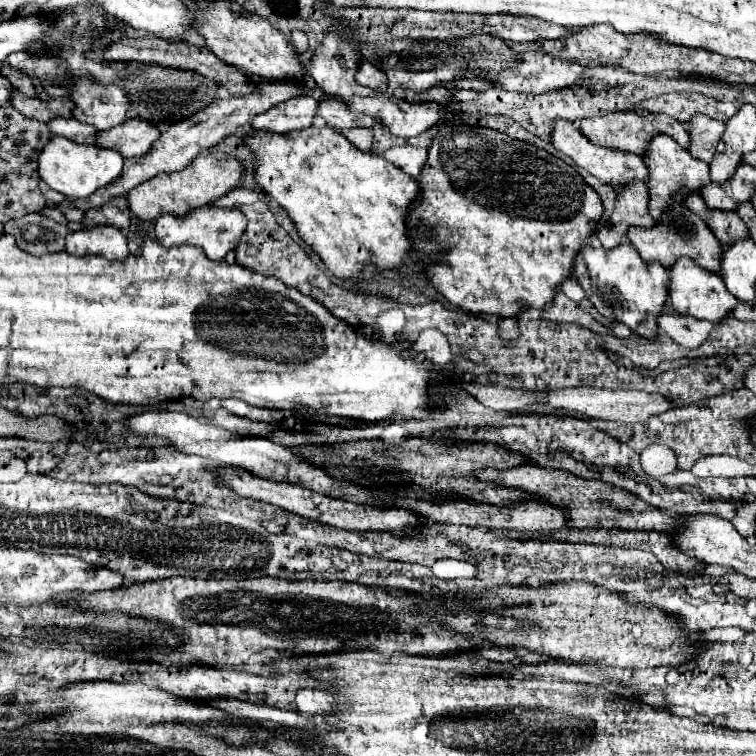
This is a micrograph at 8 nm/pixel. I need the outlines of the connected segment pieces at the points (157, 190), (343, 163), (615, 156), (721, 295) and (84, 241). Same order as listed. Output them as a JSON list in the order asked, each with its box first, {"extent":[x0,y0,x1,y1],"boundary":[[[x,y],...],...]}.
[{"extent":[126,152,242,220],"boundary":[[[208,152],[194,158],[190,166],[186,166],[180,172],[156,174],[154,178],[142,182],[140,186],[136,186],[134,190],[126,194],[126,202],[128,202],[130,212],[140,220],[156,220],[162,214],[184,216],[194,208],[206,206],[222,198],[228,190],[232,190],[238,184],[240,176],[242,176],[242,166],[236,158],[228,154],[220,154],[220,152]]]},{"extent":[242,126,418,280],"boundary":[[[310,126],[306,130],[294,130],[294,134],[250,130],[242,142],[254,156],[256,184],[290,214],[302,240],[314,248],[334,276],[356,280],[366,264],[374,264],[378,270],[398,268],[406,258],[414,256],[406,238],[404,218],[408,206],[416,200],[418,184],[416,178],[408,176],[386,158],[374,152],[358,150],[348,138],[330,126]]]},{"extent":[552,118,646,186],"boundary":[[[556,118],[554,120],[554,128],[552,128],[552,146],[560,152],[564,152],[566,156],[570,156],[580,168],[588,170],[592,176],[596,176],[598,180],[612,184],[612,186],[622,186],[628,184],[632,180],[646,180],[646,164],[638,154],[632,154],[628,150],[614,150],[614,148],[604,148],[598,144],[592,144],[574,122],[564,120],[564,118]]]},{"extent":[668,258,738,324],"boundary":[[[678,258],[678,262],[670,268],[668,298],[670,298],[672,308],[678,314],[692,316],[698,320],[710,320],[712,324],[718,324],[722,318],[726,318],[726,314],[730,310],[734,310],[734,306],[738,302],[734,298],[734,294],[730,294],[730,290],[726,290],[726,284],[722,282],[722,278],[718,278],[718,274],[706,272],[702,266],[696,266],[694,260],[690,260],[690,258]]]},{"extent":[66,226,128,260],"boundary":[[[92,226],[66,236],[66,252],[74,256],[98,254],[108,260],[124,260],[128,256],[128,240],[116,226]]]}]

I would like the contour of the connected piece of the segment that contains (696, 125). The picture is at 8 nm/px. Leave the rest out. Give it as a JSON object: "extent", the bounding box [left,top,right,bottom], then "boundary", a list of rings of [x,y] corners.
{"extent":[688,114,724,162],"boundary":[[[696,114],[688,122],[688,128],[690,128],[688,152],[698,160],[710,162],[710,158],[714,156],[714,146],[722,136],[724,122],[718,122],[706,114]]]}

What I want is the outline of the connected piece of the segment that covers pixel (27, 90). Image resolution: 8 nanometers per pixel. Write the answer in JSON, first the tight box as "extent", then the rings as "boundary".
{"extent":[14,75,37,97],"boundary":[[[21,75],[20,78],[18,78],[14,82],[14,87],[18,91],[20,91],[22,94],[28,96],[28,97],[37,97],[37,91],[35,87],[33,86],[33,83],[31,81],[31,78],[27,75]]]}

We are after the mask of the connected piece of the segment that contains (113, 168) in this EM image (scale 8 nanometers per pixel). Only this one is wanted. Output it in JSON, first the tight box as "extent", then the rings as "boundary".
{"extent":[38,136,124,200],"boundary":[[[54,136],[40,152],[38,174],[52,190],[62,192],[70,200],[76,200],[76,198],[88,198],[92,192],[112,182],[122,172],[122,164],[124,158],[114,150],[106,150],[100,146],[86,146],[62,136]]]}

